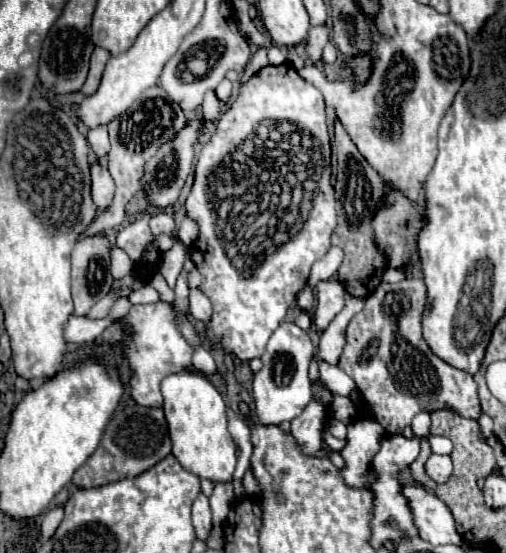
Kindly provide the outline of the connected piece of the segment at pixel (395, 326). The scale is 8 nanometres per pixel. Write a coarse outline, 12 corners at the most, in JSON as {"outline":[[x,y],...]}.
{"outline":[[381,283],[337,367],[389,435],[481,417],[473,375],[421,335],[425,283]]}

